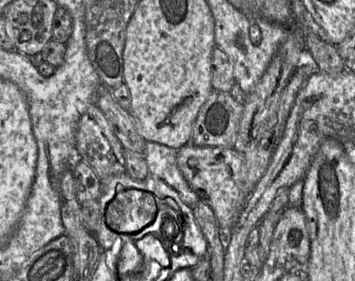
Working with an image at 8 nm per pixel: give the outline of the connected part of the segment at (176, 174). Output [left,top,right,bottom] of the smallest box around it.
[144,141,199,206]

